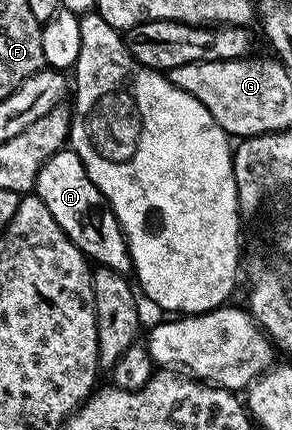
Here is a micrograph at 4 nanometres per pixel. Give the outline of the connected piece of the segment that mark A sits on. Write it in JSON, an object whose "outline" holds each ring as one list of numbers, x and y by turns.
{"outline":[[71,148,56,150,39,168,35,193,43,204,47,204,55,224,84,252,86,259,97,266,106,266,115,272,129,276,133,274,133,261,125,243,125,233,113,215,113,209,105,203,105,197,95,188,87,176,79,156]]}

